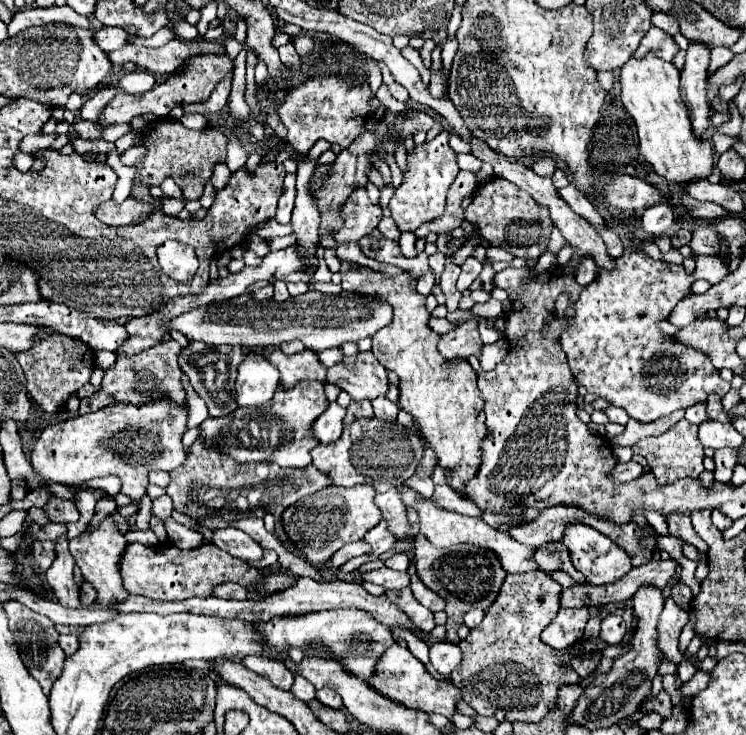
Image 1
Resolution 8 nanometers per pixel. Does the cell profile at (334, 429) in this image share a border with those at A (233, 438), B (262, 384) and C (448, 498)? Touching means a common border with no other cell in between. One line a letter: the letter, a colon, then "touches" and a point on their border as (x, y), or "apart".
A: touches (314, 421)
B: apart
C: apart

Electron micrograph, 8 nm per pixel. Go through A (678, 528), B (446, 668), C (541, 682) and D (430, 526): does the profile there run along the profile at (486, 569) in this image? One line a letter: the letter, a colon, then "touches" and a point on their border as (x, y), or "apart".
A: apart
B: touches (451, 642)
C: touches (498, 593)
D: touches (466, 544)

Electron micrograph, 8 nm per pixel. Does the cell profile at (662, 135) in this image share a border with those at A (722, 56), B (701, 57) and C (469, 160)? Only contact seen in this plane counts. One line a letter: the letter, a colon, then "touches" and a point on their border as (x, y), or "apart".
A: apart
B: touches (687, 109)
C: apart

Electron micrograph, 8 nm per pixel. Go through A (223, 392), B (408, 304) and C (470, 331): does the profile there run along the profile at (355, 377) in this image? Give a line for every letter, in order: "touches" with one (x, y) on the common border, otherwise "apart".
A: apart
B: touches (378, 360)
C: apart

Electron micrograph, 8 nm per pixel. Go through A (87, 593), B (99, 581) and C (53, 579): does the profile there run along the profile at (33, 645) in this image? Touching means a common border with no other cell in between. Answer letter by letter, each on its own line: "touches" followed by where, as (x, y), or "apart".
A: apart
B: touches (37, 612)
C: apart

